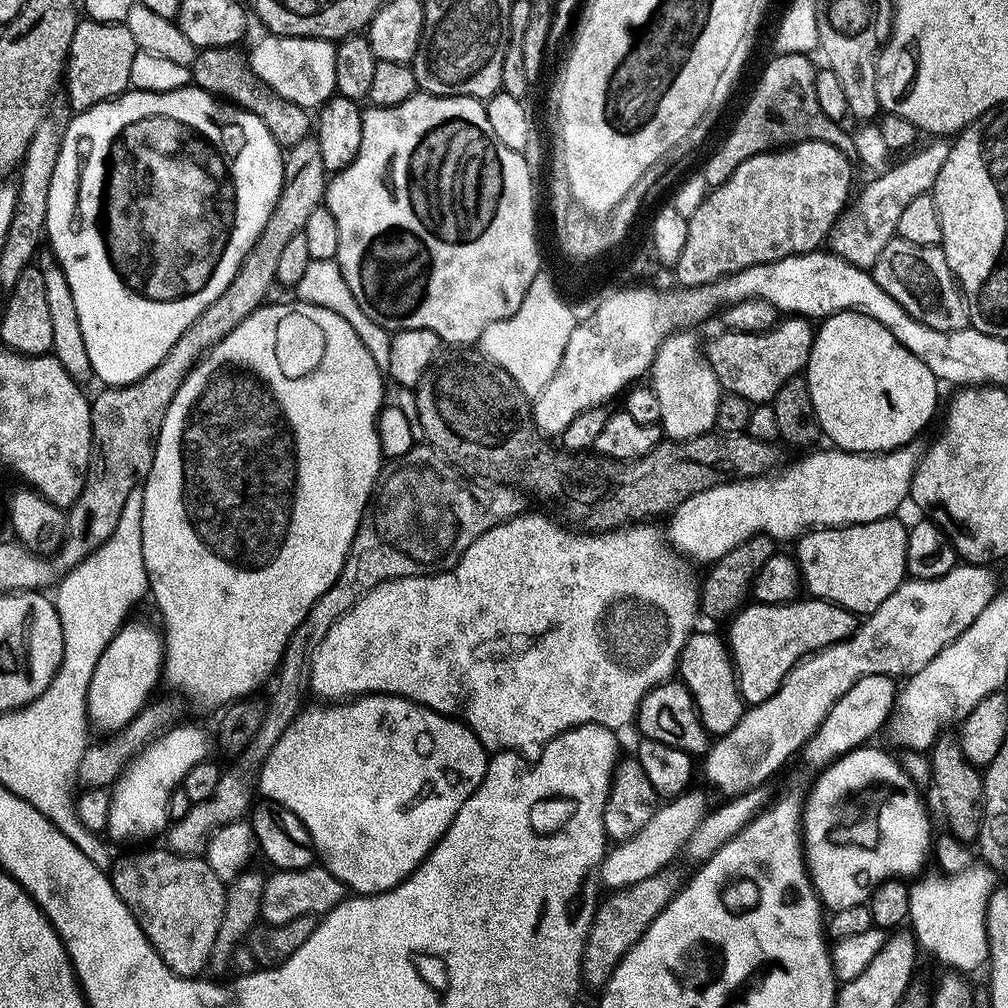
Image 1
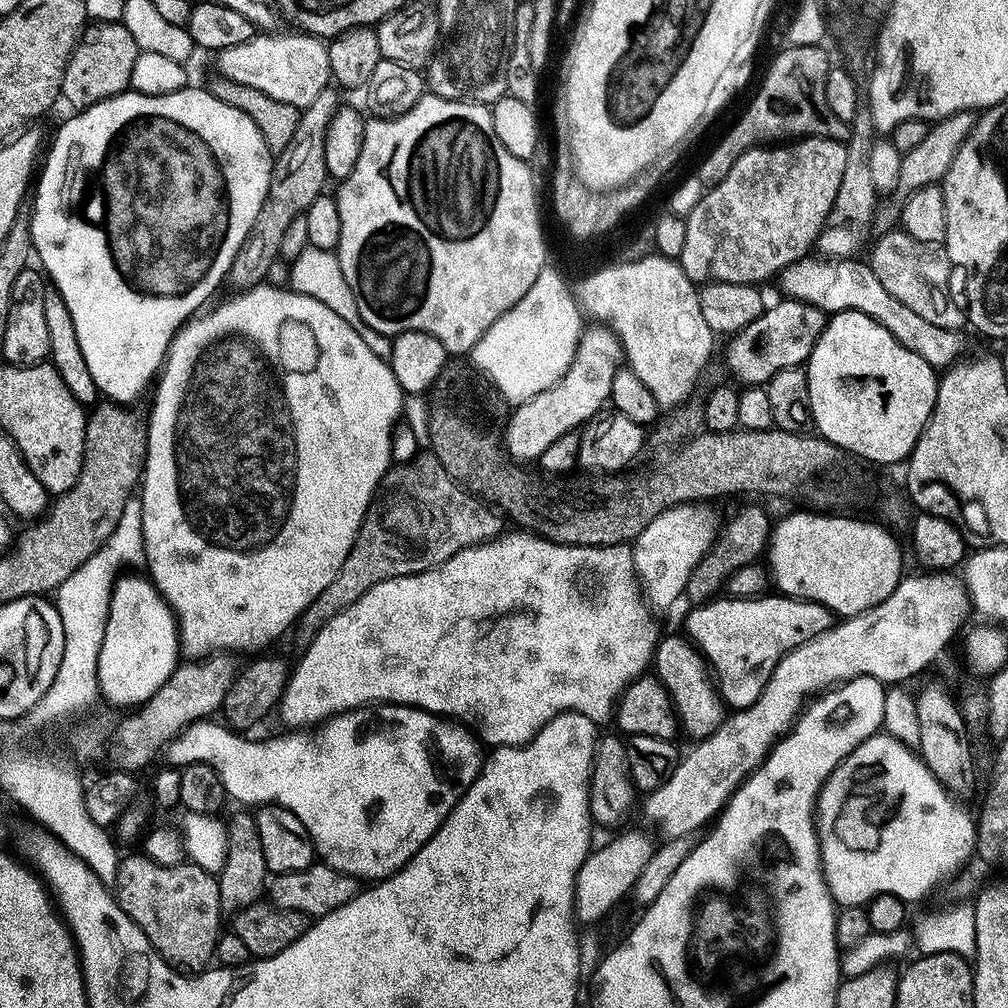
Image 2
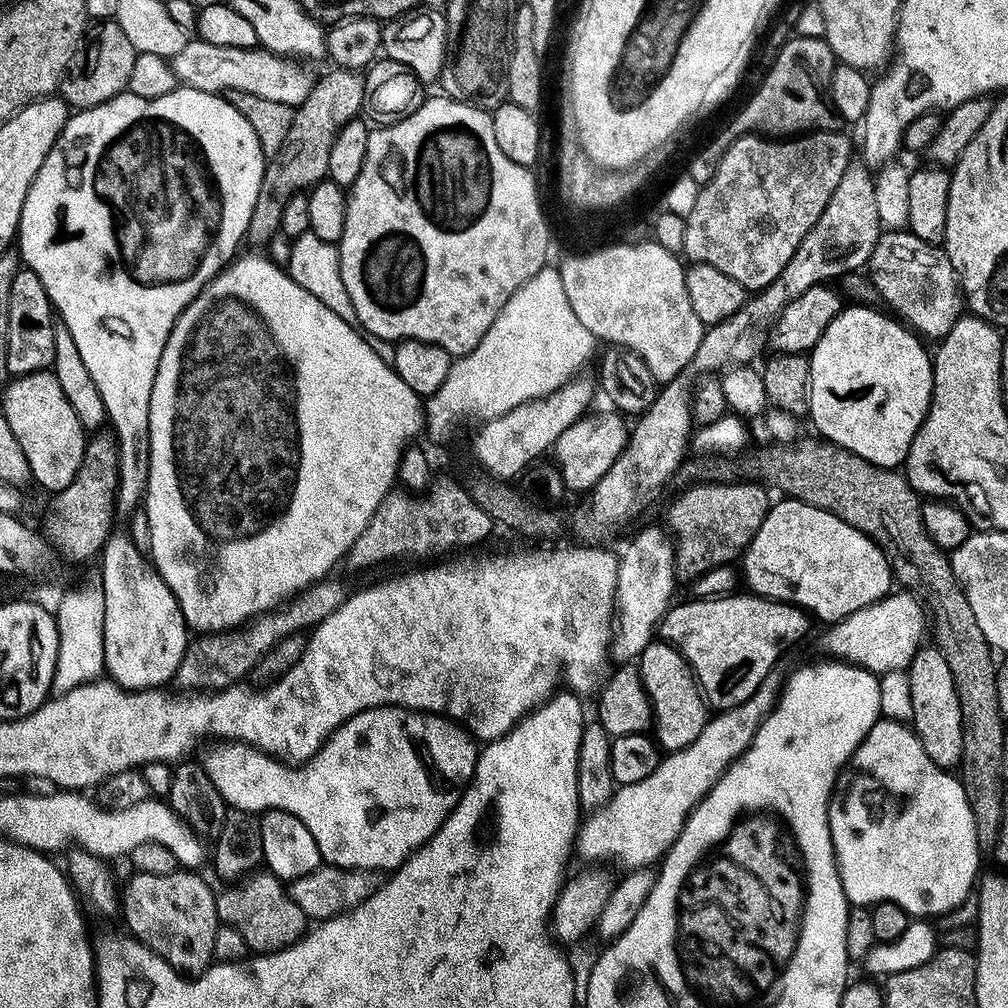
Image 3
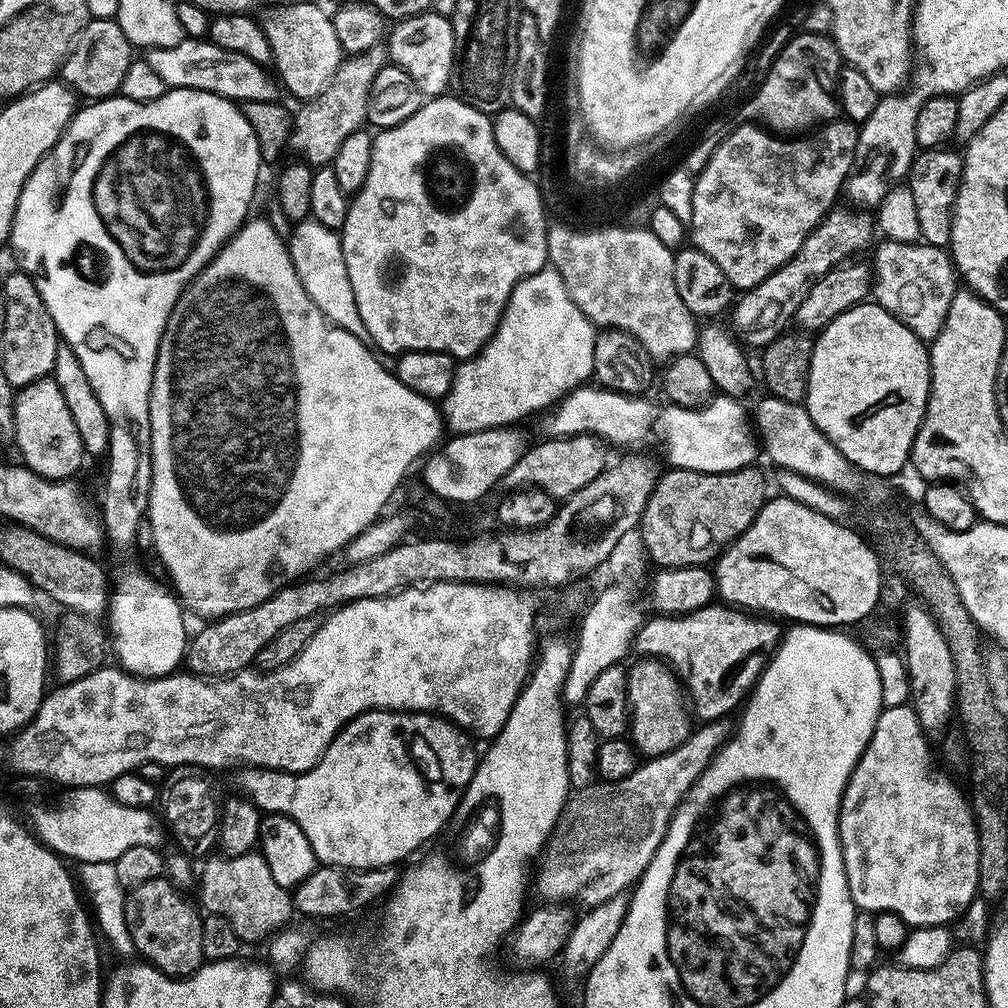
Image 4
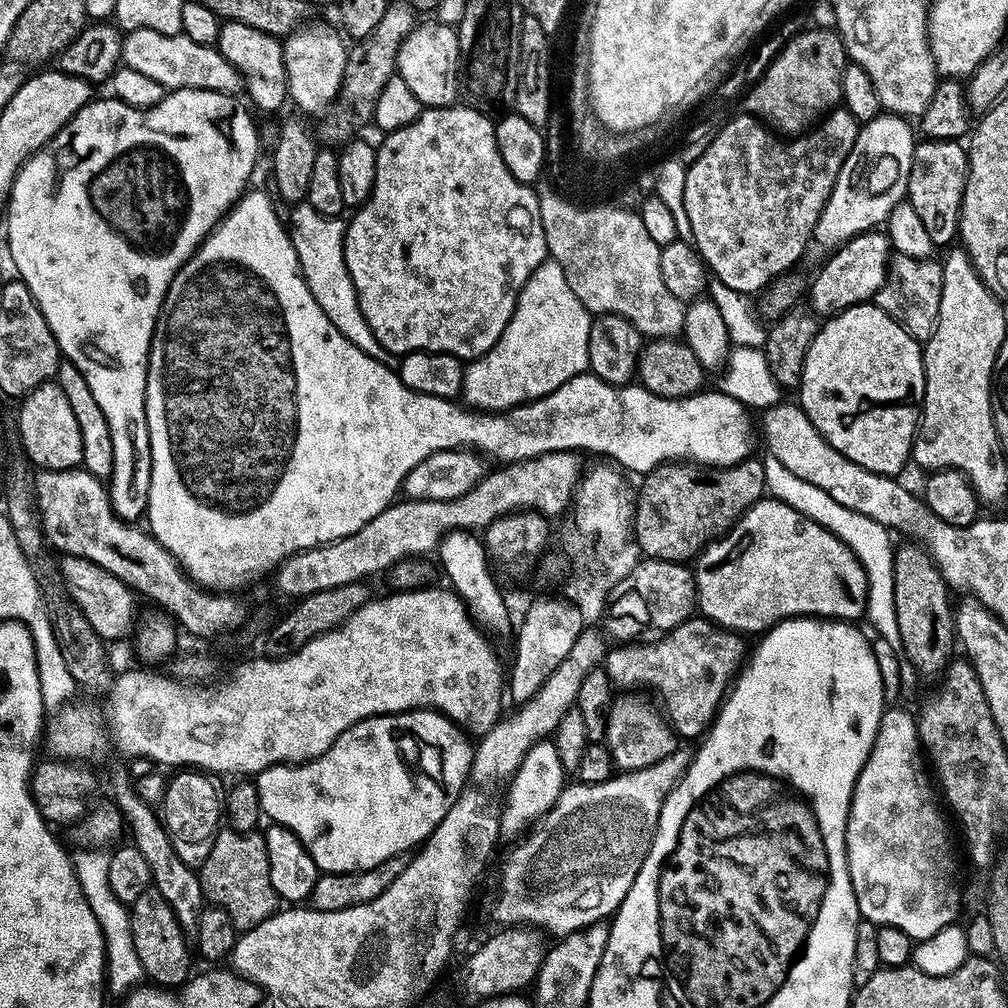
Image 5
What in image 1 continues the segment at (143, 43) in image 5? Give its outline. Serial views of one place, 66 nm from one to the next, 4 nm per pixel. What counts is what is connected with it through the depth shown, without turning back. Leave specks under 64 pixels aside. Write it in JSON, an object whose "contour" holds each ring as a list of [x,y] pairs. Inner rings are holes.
{"contour":[[[305,36],[264,37],[250,51],[254,74],[266,82],[282,98],[309,110],[319,109],[336,92],[335,54],[337,45],[331,40],[315,40]]]}

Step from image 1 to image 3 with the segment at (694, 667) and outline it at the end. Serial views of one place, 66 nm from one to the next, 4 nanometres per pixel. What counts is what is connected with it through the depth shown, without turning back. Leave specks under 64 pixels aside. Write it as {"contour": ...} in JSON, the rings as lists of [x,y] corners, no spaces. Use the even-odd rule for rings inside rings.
{"contour":[[[656,638],[640,652],[638,667],[642,686],[652,703],[656,743],[665,753],[690,746],[690,742],[694,742],[694,738],[698,738],[698,734],[702,734],[708,724],[710,709],[700,693],[696,675],[692,673],[686,658],[682,658],[680,651],[672,644]]]}

